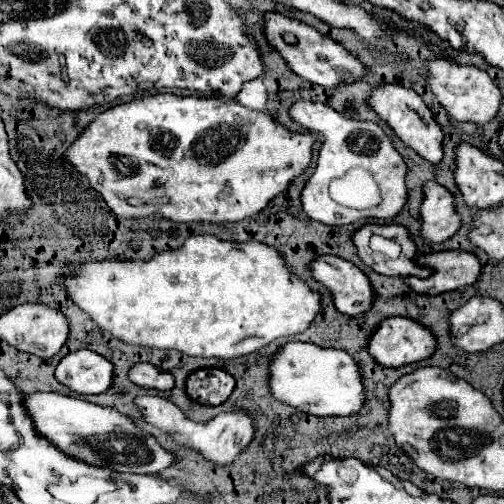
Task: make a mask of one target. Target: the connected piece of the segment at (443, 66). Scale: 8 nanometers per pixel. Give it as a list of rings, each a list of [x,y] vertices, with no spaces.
[[[425,60],[423,62],[427,74],[425,74],[425,86],[433,92],[437,102],[447,110],[447,114],[457,122],[475,122],[475,124],[487,124],[499,104],[501,104],[501,92],[495,86],[495,82],[487,76],[487,72],[475,68],[475,66],[459,66],[451,64],[447,60]]]

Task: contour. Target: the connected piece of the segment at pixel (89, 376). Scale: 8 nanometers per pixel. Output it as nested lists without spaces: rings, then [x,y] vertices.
[[[91,350],[69,352],[55,368],[55,378],[77,394],[101,394],[111,386],[113,366]]]

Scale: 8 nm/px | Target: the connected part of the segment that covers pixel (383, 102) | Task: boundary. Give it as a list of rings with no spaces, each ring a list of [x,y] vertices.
[[[381,84],[371,90],[371,94],[367,96],[367,104],[383,122],[387,122],[387,126],[403,140],[403,144],[407,148],[415,150],[421,158],[425,158],[433,164],[437,164],[443,158],[443,150],[441,150],[443,132],[437,126],[437,122],[433,120],[431,110],[425,106],[425,102],[413,90],[407,90],[407,88],[395,86],[395,84]]]

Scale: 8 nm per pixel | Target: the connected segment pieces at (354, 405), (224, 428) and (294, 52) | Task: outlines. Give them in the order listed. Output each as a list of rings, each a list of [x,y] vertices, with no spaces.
[[[289,342],[281,346],[269,360],[267,366],[269,374],[269,388],[275,400],[299,408],[305,414],[313,416],[349,416],[355,414],[363,404],[363,386],[359,376],[357,362],[343,350],[335,348],[321,348],[317,344],[303,344],[303,342]]]
[[[137,396],[135,406],[141,410],[141,416],[147,424],[159,430],[165,430],[173,438],[177,436],[181,446],[199,452],[205,460],[213,462],[215,466],[231,464],[247,448],[247,444],[253,438],[253,424],[245,412],[223,412],[207,422],[195,422],[187,418],[179,406],[175,406],[171,400],[161,396]]]
[[[265,12],[263,14],[263,32],[269,42],[269,46],[285,60],[285,64],[301,78],[325,86],[325,88],[335,88],[341,82],[353,82],[357,76],[363,74],[363,66],[339,44],[333,40],[325,38],[311,26],[291,20],[279,12]]]

